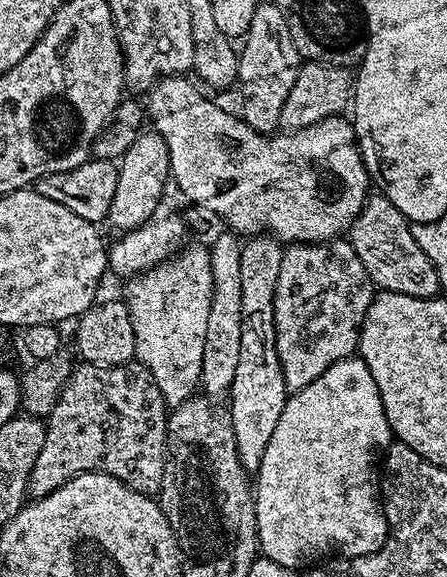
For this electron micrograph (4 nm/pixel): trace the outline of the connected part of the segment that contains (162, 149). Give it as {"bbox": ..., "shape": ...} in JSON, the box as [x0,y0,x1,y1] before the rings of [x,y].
{"bbox":[108,132,170,232],"shape":[[[143,132],[117,162],[115,196],[111,199],[108,225],[113,225],[117,232],[134,230],[143,225],[153,215],[155,208],[162,205],[161,193],[165,190],[165,181],[168,183],[170,178],[169,146],[165,137],[156,132]]]}

